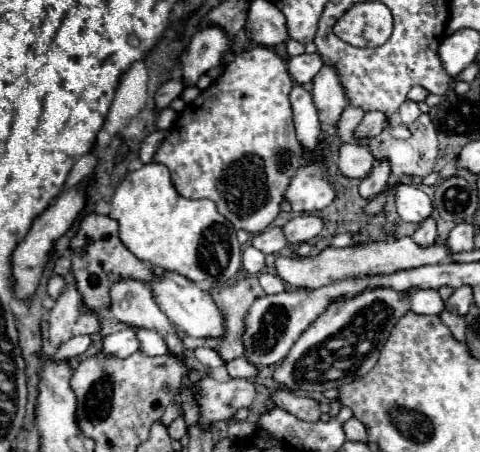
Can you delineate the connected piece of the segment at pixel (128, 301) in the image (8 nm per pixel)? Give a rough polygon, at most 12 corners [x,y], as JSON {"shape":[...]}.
{"shape":[[135,279],[113,283],[109,313],[133,327],[159,331],[169,353],[183,355],[171,321],[151,289]]}

